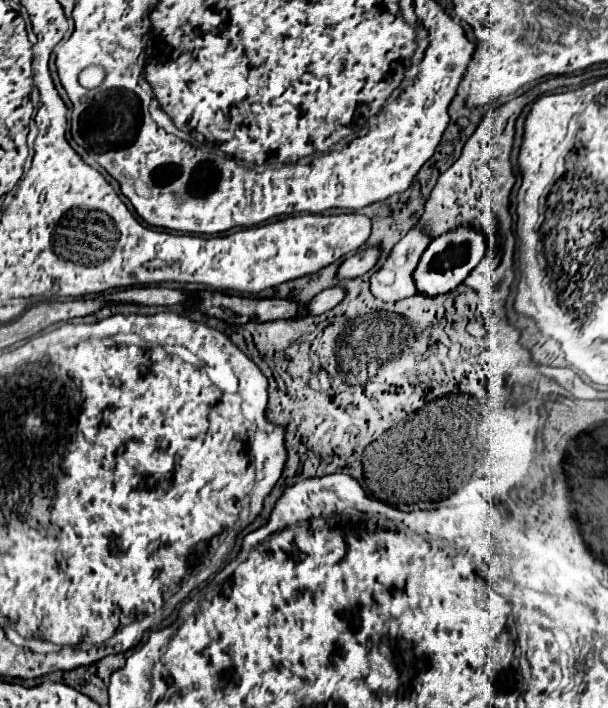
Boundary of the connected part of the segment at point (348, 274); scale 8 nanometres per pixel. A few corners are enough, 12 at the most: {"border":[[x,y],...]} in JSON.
{"border":[[362,249],[342,261],[338,281],[356,279],[378,261],[378,249]]}

